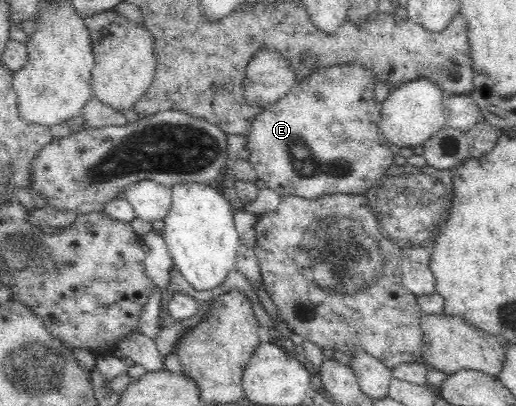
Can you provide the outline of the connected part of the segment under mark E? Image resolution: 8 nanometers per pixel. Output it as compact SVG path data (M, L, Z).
M337 64L309 74L285 96L263 107L245 144L258 179L279 195L306 199L333 193L365 195L395 158L392 144L378 127L381 103L374 99L374 86L368 68Z

